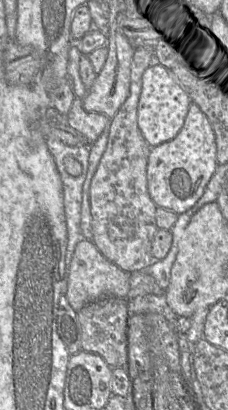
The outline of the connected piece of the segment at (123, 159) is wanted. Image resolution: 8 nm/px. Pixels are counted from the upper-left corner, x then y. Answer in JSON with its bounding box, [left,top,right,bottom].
[90,46,159,274]

